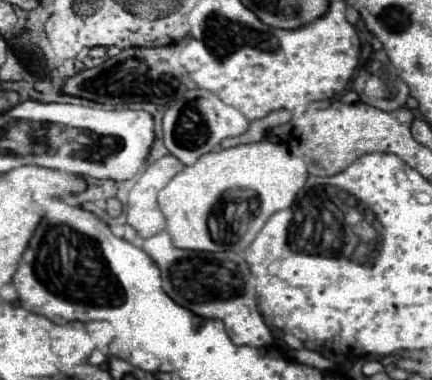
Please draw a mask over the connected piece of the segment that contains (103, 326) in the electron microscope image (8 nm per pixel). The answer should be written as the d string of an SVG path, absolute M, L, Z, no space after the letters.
M87 322L87 332L95 340L97 348L109 346L109 342L115 338L115 330L109 322Z

